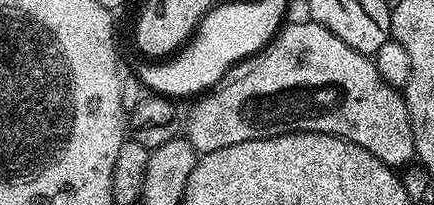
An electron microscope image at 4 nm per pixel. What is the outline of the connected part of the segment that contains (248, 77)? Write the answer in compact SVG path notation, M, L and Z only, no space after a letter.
M304 21L305 23L289 23L278 30L277 34L257 52L256 55L242 59L237 66L232 67L225 74L224 79L217 84L216 87L204 92L200 97L194 98L193 103L189 107L189 112L183 115L183 137L192 145L193 150L198 153L214 151L215 149L227 149L227 145L239 145L243 141L255 141L256 139L270 139L276 135L291 135L295 131L314 131L315 133L323 133L324 135L334 135L340 139L351 141L355 145L359 145L363 149L367 149L367 153L371 153L375 157L379 157L379 161L383 161L387 166L399 169L414 158L413 149L413 130L409 125L409 114L405 108L404 98L397 94L394 90L386 87L377 73L377 64L368 55L361 55L357 51L346 46L343 41L339 41L337 37L331 34L326 27L314 23L312 21Z

